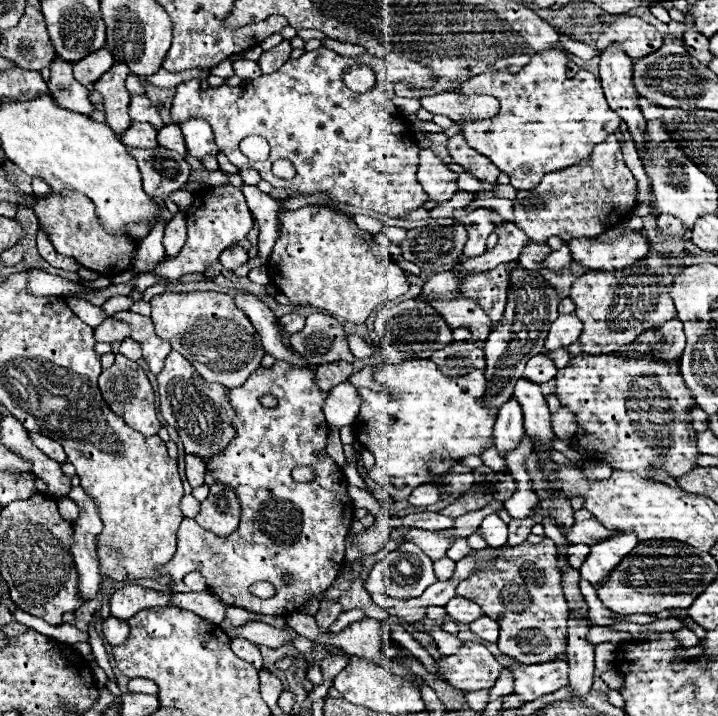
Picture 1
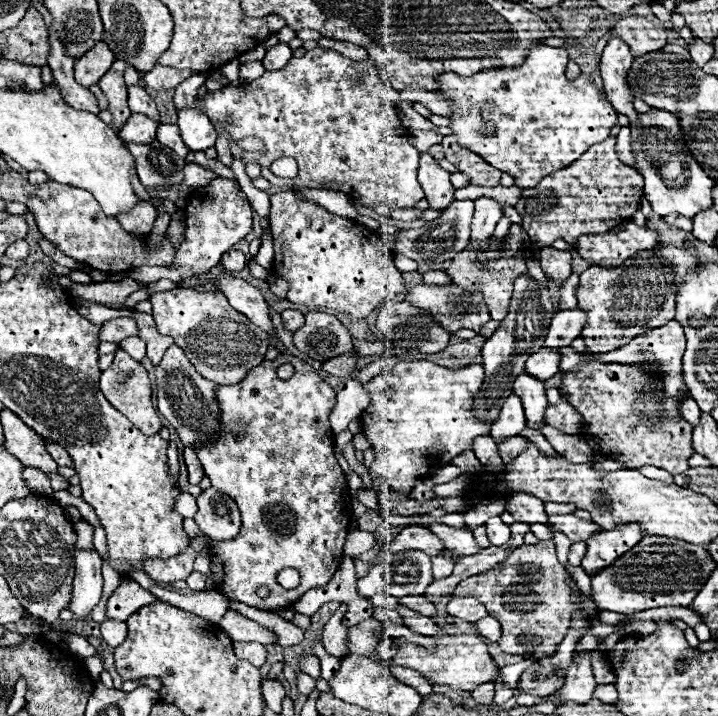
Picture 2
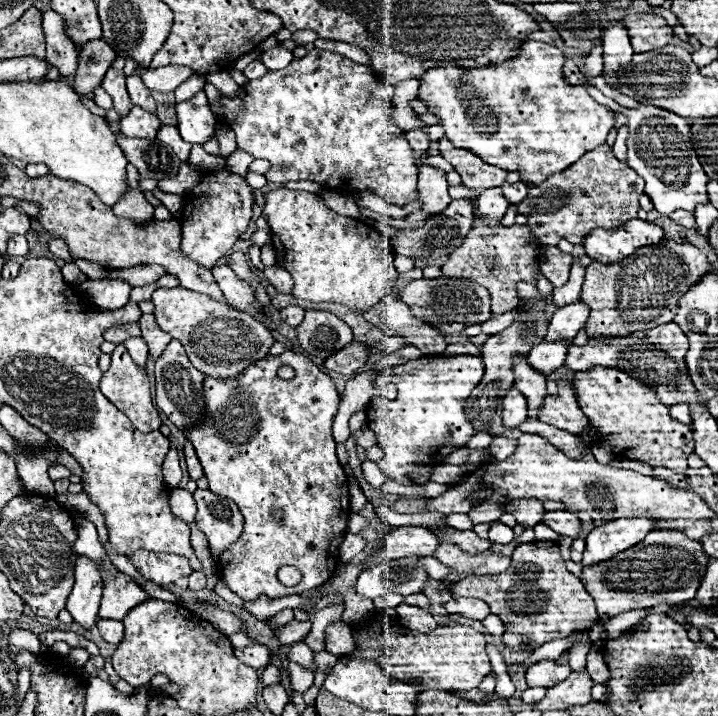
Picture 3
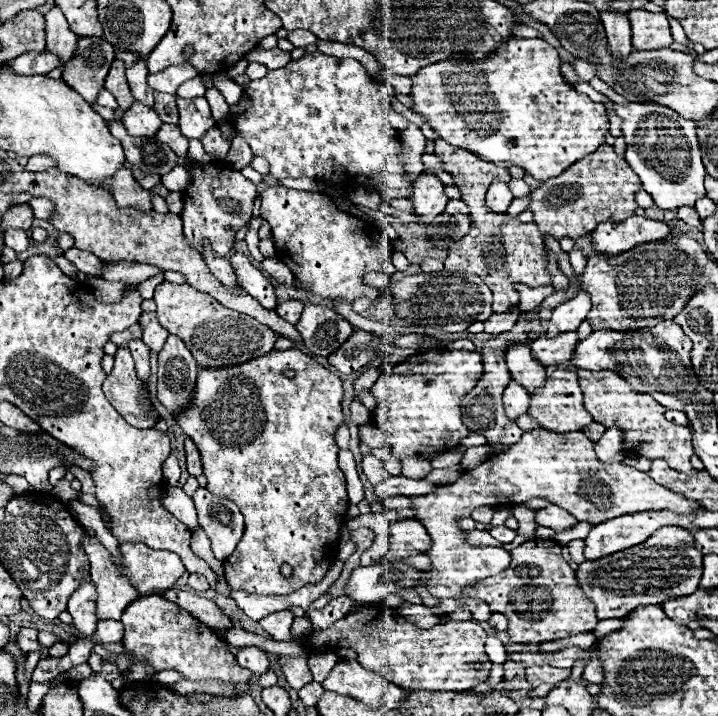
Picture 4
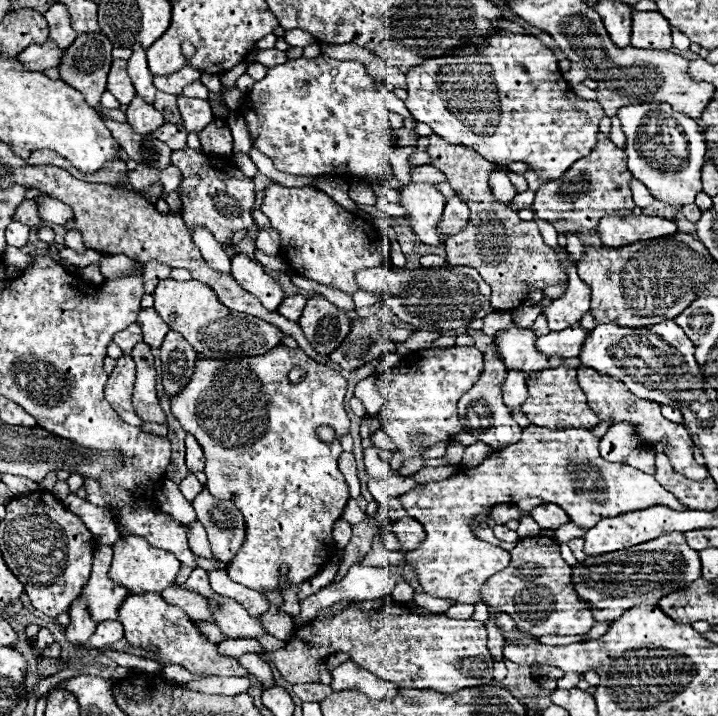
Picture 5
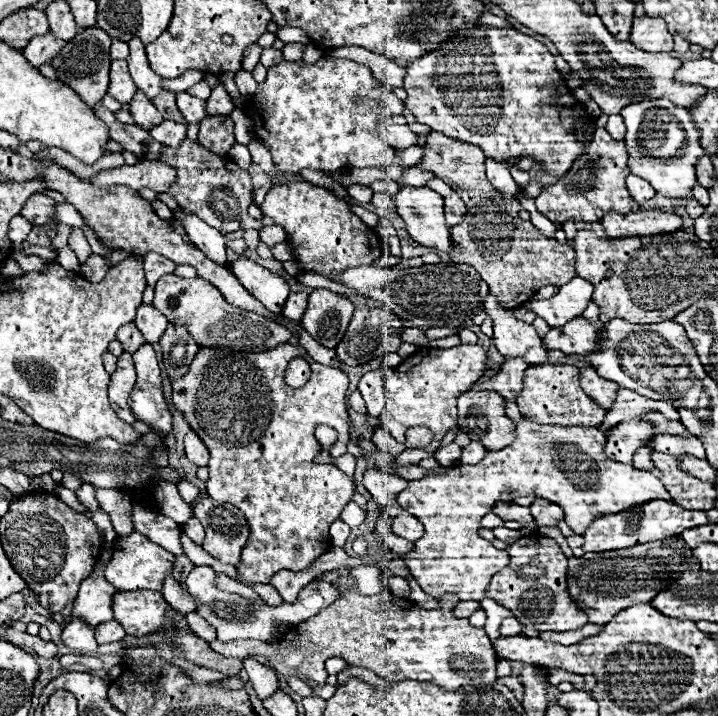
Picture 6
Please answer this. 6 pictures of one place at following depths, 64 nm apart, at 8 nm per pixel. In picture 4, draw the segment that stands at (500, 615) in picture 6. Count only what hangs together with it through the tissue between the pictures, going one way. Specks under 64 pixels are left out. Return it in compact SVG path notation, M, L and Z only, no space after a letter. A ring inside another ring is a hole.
M488 638L488 642L486 642L486 652L488 652L492 664L498 666L498 664L504 664L504 662L506 662L506 650L504 650L504 644L502 644L500 640Z

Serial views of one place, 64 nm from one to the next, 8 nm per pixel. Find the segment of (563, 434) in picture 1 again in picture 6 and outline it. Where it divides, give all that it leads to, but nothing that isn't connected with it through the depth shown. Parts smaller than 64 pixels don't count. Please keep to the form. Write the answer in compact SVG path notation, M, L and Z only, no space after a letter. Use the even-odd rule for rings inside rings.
M544 364L528 368L524 374L524 390L520 392L516 404L524 418L538 424L580 424L584 428L598 426L606 410L598 408L580 388L580 368L568 364Z

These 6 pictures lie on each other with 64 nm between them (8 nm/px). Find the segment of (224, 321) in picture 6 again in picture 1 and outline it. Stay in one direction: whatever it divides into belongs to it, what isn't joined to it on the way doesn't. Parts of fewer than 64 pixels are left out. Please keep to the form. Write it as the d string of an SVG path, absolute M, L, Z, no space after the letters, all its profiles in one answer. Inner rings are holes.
M164 292L154 296L150 306L156 336L168 340L204 380L218 382L226 388L240 388L240 384L244 384L244 380L248 380L248 376L260 368L264 356L260 336L256 334L248 316L236 308L230 294Z

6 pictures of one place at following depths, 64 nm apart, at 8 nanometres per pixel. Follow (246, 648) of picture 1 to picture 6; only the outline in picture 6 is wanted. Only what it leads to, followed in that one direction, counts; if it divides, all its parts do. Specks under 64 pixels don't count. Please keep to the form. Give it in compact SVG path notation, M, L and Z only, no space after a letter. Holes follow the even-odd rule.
M244 658L242 662L244 662L244 670L248 672L250 682L252 682L260 700L272 696L278 690L278 678L272 668L256 662L254 658Z

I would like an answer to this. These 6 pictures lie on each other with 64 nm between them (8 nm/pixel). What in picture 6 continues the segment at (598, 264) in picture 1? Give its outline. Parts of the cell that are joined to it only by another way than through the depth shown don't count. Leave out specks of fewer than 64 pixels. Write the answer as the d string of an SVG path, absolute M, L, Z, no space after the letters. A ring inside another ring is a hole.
M610 212L600 220L608 240L622 240L624 236L652 236L656 232L672 232L682 228L682 218L666 212L630 212L616 214Z

